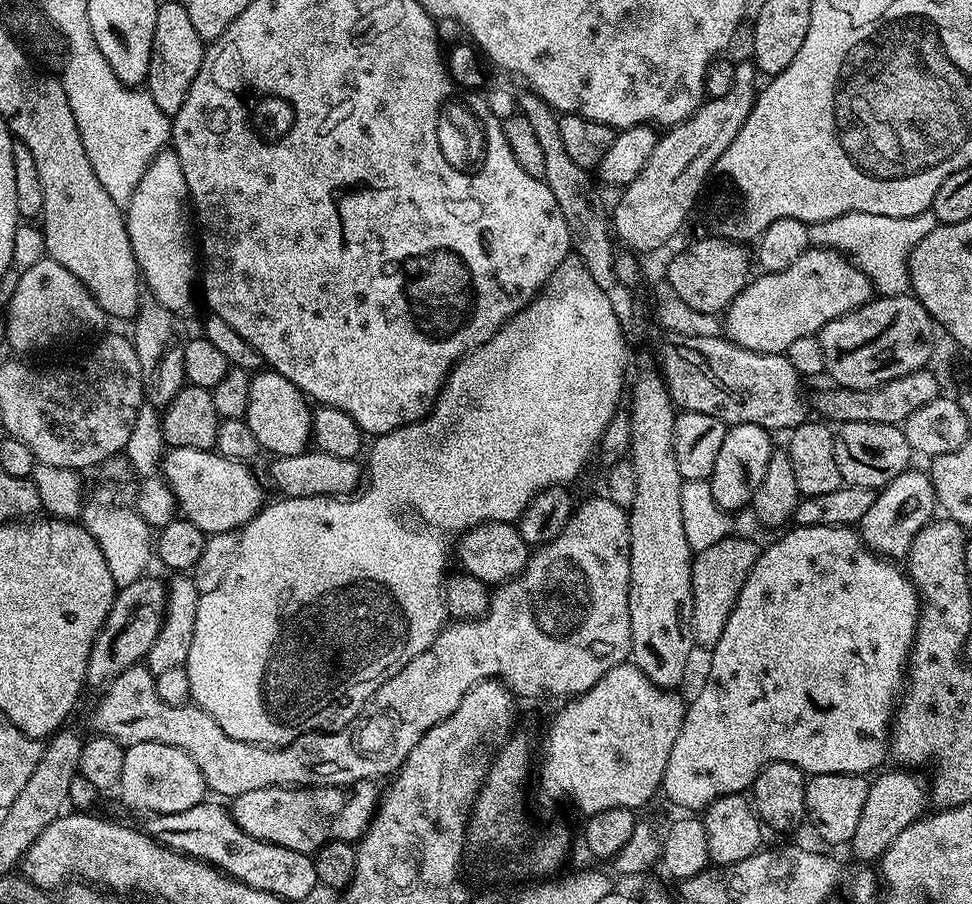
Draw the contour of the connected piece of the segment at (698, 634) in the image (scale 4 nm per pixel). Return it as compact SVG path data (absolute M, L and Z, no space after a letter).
M736 534L727 536L722 542L695 553L692 561L692 593L694 594L692 638L699 647L701 644L704 650L711 650L718 642L718 638L722 638L726 618L730 618L738 594L758 555L758 548L748 540L739 540L738 536Z

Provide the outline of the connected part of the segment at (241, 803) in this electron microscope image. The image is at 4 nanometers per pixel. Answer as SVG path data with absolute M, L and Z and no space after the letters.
M371 780L361 784L353 784L347 790L342 788L279 788L270 786L262 790L250 790L246 794L231 797L230 811L234 822L250 838L258 838L262 842L270 842L274 846L284 846L286 850L298 850L309 854L316 853L324 844L332 840L359 841L368 825L376 815L378 788Z

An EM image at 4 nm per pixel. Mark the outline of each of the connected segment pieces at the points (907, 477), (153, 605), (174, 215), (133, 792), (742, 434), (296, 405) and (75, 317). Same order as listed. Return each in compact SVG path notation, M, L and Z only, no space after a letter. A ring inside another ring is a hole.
M909 470L898 474L898 478L894 478L877 491L874 506L870 506L866 514L862 514L858 531L864 545L871 548L877 556L904 558L907 557L914 538L927 524L932 523L937 512L938 505L931 475L927 471Z
M145 574L140 580L117 591L110 606L110 614L92 643L88 659L89 685L106 686L118 674L122 674L122 670L133 668L147 657L150 646L154 646L154 638L158 638L158 630L162 630L164 625L164 607L167 601L165 581L155 580L152 574Z
M165 150L152 159L146 166L146 174L142 174L142 182L134 190L130 202L126 205L124 218L130 246L134 250L134 258L140 267L140 278L145 289L150 291L151 299L157 300L166 310L181 318L192 316L198 304L198 244L194 239L194 224L190 219L190 201L186 174L182 174L182 162L178 162L178 154Z
M138 742L125 747L119 792L126 807L157 816L190 810L190 806L205 803L209 795L202 770L198 770L194 758L190 758L186 750L178 750L178 746L166 746L162 742Z
M733 424L729 427L722 446L718 449L718 458L714 461L714 470L710 477L714 502L724 512L736 514L739 508L747 509L752 503L758 486L762 486L762 477L766 475L766 466L774 451L773 433L757 424Z
M261 370L253 375L246 419L265 453L272 452L268 454L278 457L305 451L312 438L312 414L308 397L294 386L294 382L290 382L290 378L282 378L282 374L271 370Z
M51 258L43 259L34 261L28 269L20 272L18 286L14 286L14 294L10 298L6 344L7 347L12 347L16 351L13 353L16 354L48 348L55 340L60 340L63 336L70 335L71 332L84 332L87 328L96 328L106 320L98 302L94 302L94 298L88 293L86 286L82 286L82 282L78 282L78 278L74 278L74 274L70 274L70 270L66 270L66 266L62 266L57 260Z

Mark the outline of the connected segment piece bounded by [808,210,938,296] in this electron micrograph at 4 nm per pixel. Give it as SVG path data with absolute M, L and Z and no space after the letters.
M931 210L918 214L917 216L883 216L882 214L862 214L861 212L851 212L850 214L842 214L838 218L830 218L821 224L814 224L809 227L809 238L811 243L817 248L831 248L834 252L842 252L849 257L853 264L858 265L868 279L872 281L872 287L880 296L902 296L909 291L908 283L908 259L914 250L914 246L918 246L918 242L922 242L922 238L926 238L926 234L930 234L930 230L934 230L937 226L936 215Z

